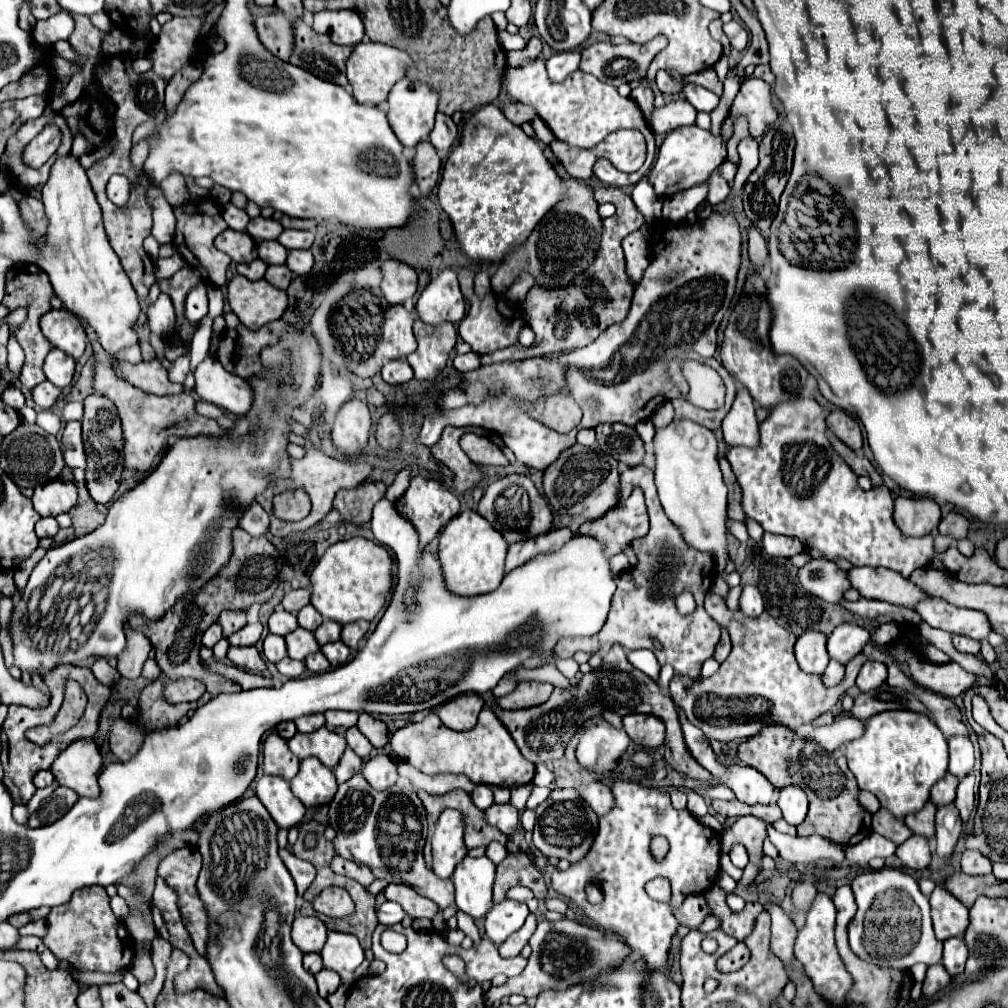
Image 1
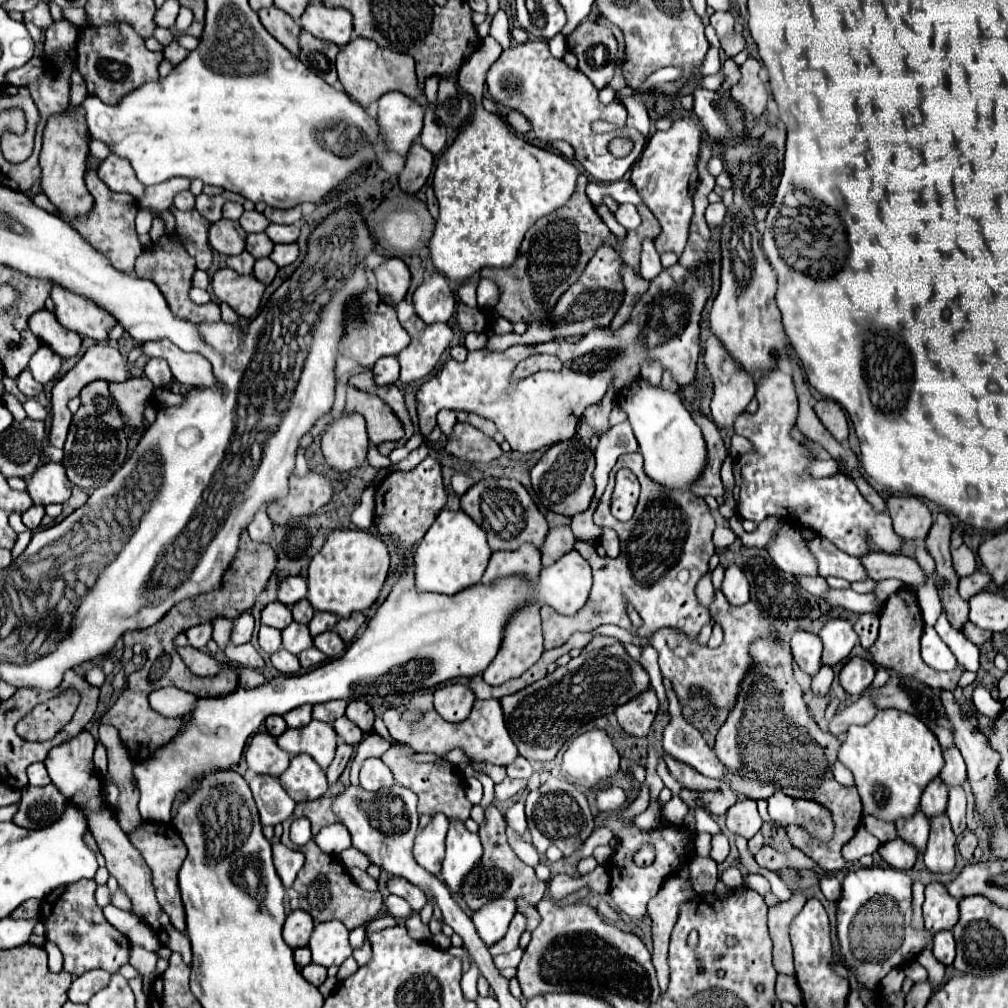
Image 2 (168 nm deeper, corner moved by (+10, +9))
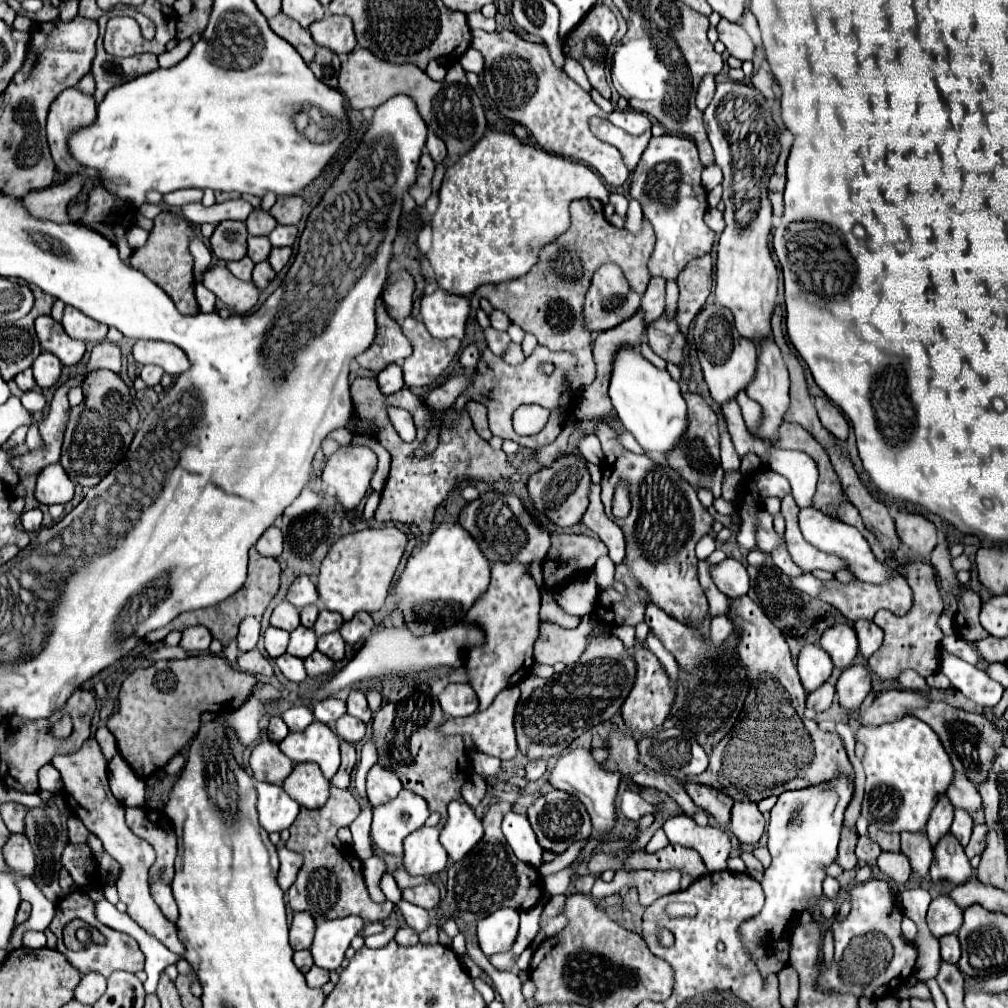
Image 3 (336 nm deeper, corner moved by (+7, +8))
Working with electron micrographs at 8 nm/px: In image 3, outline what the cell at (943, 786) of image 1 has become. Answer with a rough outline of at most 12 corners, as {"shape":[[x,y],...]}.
{"shape":[[947,795],[931,811],[925,829],[931,845],[949,831],[953,805]]}

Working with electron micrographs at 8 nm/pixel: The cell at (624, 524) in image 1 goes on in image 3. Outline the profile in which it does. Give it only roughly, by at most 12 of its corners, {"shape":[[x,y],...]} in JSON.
{"shape":[[619,483],[613,495],[613,515],[625,519],[631,511],[629,485]]}

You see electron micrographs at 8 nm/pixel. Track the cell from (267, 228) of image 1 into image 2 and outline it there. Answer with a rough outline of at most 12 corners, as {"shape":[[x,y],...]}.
{"shape":[[244,212],[240,222],[246,232],[264,232],[270,224],[264,214]]}

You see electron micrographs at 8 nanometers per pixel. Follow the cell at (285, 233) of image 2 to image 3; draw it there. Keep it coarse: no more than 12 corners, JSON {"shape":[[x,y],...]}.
{"shape":[[277,225],[269,235],[273,247],[293,245],[297,227]]}

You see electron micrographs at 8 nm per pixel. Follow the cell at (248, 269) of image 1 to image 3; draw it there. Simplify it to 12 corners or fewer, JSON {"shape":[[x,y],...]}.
{"shape":[[249,257],[229,261],[227,269],[243,281],[251,281],[255,263]]}

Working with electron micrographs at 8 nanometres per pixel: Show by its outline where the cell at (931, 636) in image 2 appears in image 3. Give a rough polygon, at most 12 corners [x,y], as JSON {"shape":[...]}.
{"shape":[[941,651],[941,673],[965,697],[995,707],[1003,685],[983,669]]}

